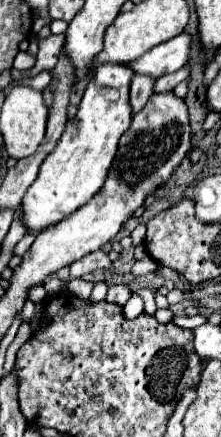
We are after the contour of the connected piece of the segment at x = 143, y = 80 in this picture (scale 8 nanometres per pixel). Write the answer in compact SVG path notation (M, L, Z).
M134 75L132 87L130 87L130 105L132 105L134 113L140 111L146 105L146 101L150 99L152 85L154 85L152 77L148 77L148 75Z

